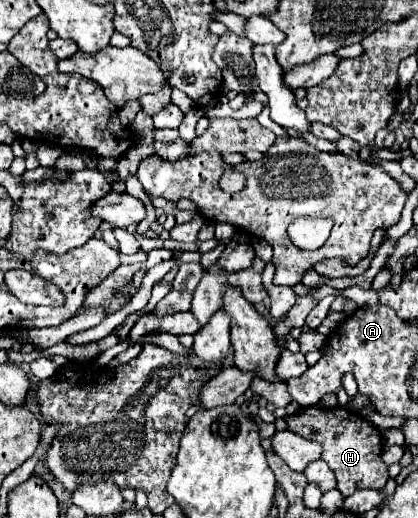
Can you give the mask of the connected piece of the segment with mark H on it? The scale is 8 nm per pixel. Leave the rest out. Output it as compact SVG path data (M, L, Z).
M306 408L302 416L288 416L288 430L322 444L322 460L338 478L338 490L342 496L352 496L358 490L382 490L388 482L388 466L382 462L382 436L360 414L346 408Z

